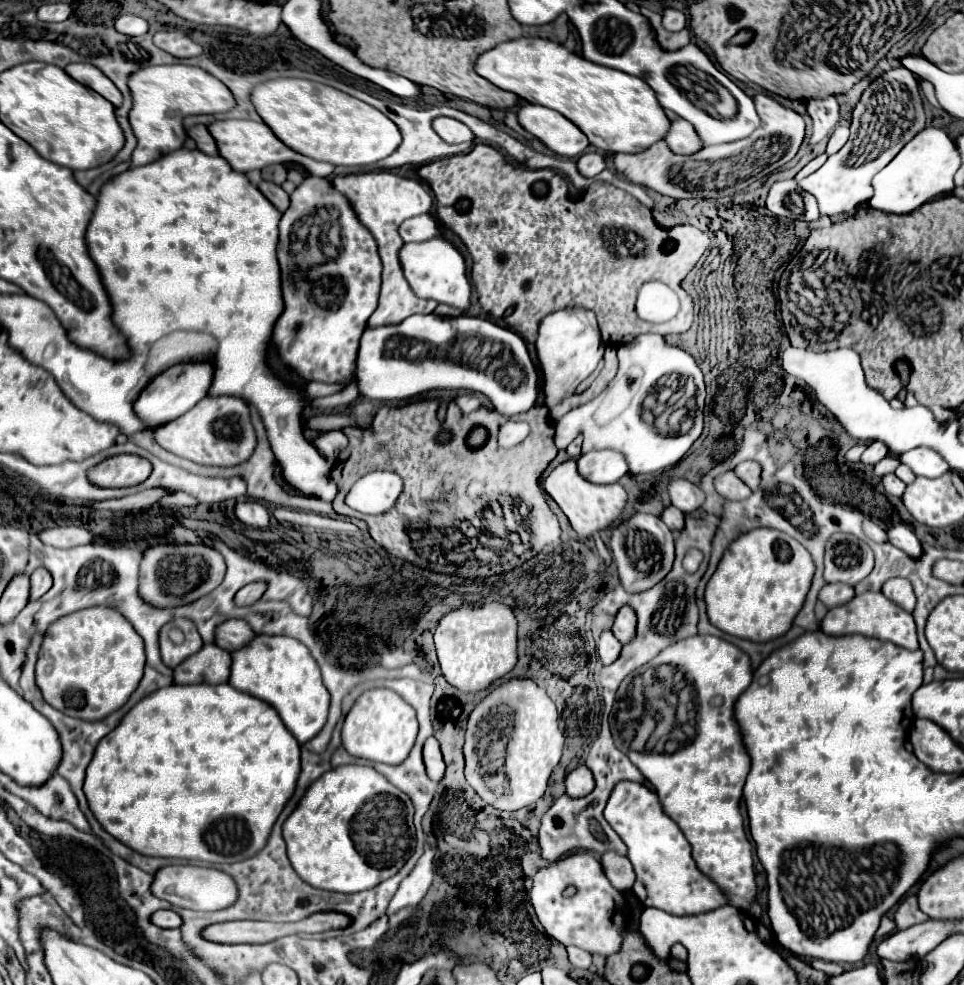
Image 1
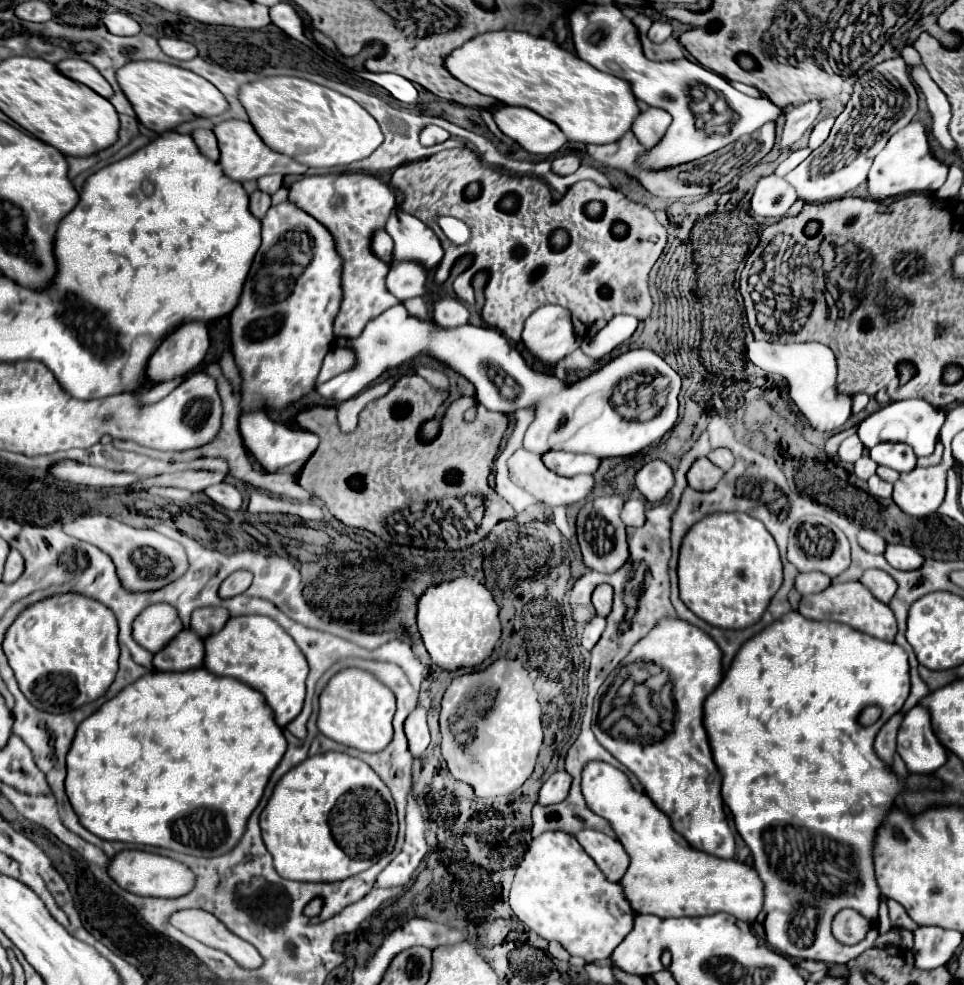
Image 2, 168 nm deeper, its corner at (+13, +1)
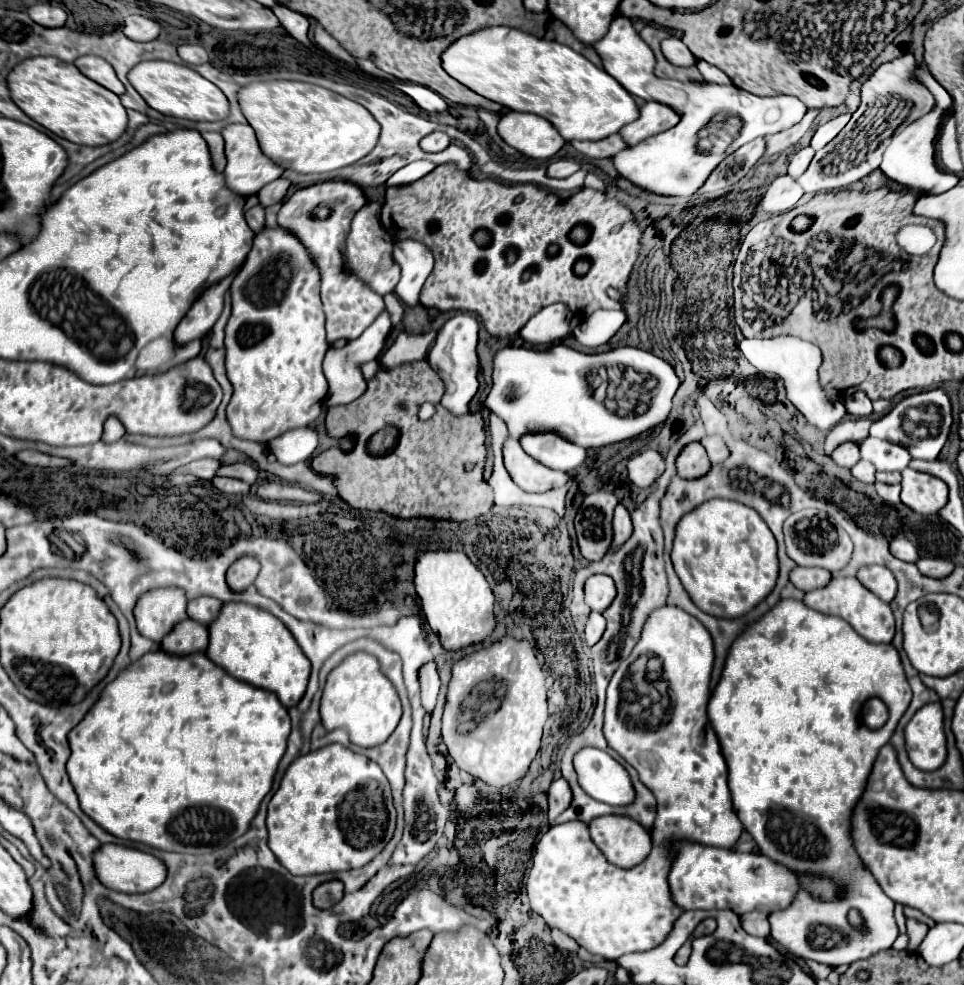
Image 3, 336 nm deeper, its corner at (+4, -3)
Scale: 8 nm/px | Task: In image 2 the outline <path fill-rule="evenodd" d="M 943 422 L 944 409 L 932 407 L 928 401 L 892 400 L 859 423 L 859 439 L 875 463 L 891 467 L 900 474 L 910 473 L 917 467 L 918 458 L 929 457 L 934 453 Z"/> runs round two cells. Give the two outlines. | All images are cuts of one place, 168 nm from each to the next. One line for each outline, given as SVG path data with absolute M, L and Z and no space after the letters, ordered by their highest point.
M923 399L894 401L882 406L876 413L869 415L859 423L859 439L866 450L880 443L906 443L917 458L929 457L934 453L940 440L940 429L944 422L944 409L932 407Z
M880 443L867 453L878 465L891 467L900 474L910 473L917 467L918 458L906 443Z

